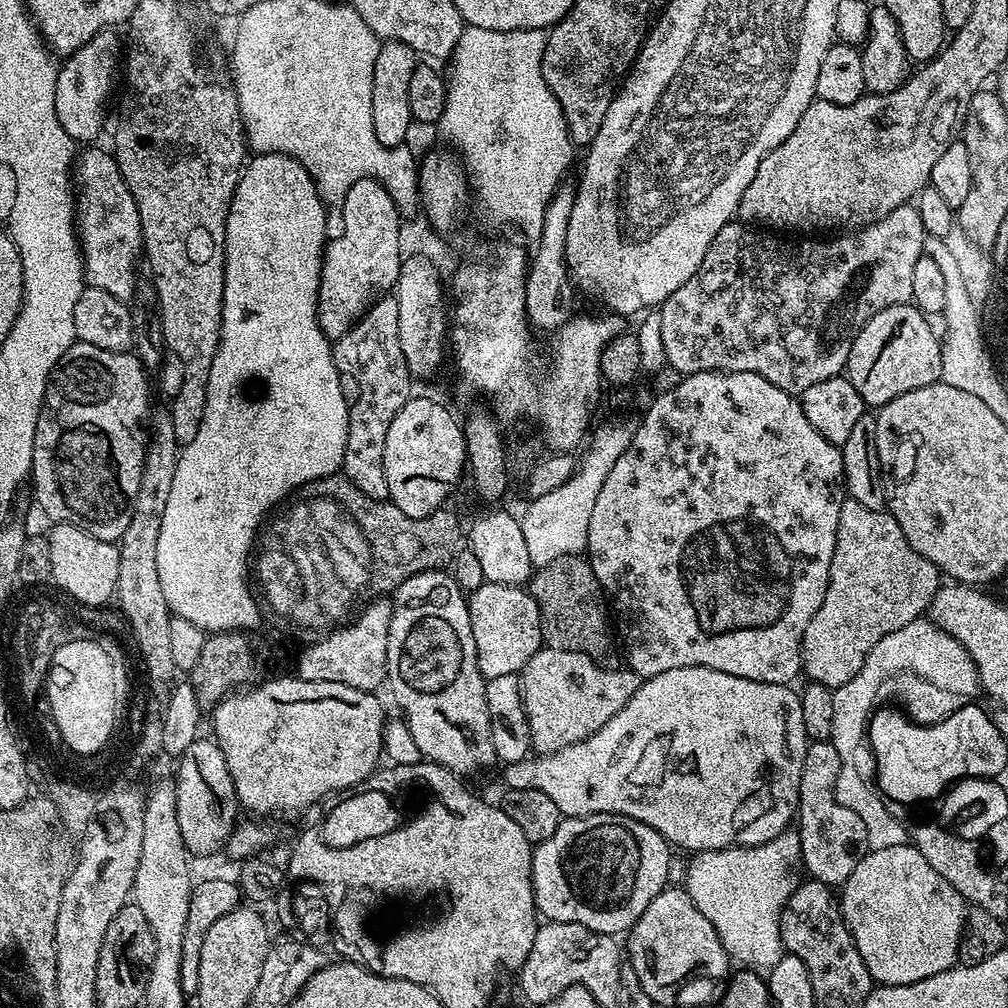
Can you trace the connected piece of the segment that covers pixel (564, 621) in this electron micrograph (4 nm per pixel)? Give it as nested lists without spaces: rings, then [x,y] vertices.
[[[583,555],[556,558],[548,565],[535,569],[530,581],[530,591],[534,602],[538,602],[545,647],[582,653],[600,668],[617,667],[620,658],[617,648],[614,648],[613,625],[606,593],[601,588],[591,564]]]

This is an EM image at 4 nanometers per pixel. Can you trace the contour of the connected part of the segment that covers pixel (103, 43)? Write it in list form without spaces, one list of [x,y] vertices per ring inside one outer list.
[[[115,31],[99,32],[88,43],[67,57],[56,75],[54,108],[62,130],[73,142],[93,143],[102,132],[106,118],[106,108],[114,88],[118,72],[118,56],[122,54],[122,44]]]

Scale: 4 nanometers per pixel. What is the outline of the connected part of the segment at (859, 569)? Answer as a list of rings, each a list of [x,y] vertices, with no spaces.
[[[851,498],[845,499],[842,510],[838,514],[838,538],[834,546],[834,558],[830,562],[830,578],[826,586],[826,598],[822,598],[822,606],[818,606],[818,614],[810,618],[810,626],[806,626],[804,637],[800,643],[800,662],[803,675],[811,683],[821,684],[830,689],[838,689],[866,662],[870,650],[886,638],[886,634],[894,634],[894,630],[902,630],[902,626],[910,626],[910,622],[921,619],[931,609],[936,591],[942,586],[942,573],[936,569],[934,562],[922,558],[910,542],[906,542],[906,534],[902,534],[902,526],[886,510],[866,510],[862,502]]]

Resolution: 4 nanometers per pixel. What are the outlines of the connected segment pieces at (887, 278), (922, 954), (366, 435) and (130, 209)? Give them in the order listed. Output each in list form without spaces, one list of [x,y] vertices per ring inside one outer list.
[[[909,202],[890,210],[880,220],[872,224],[865,224],[859,230],[840,234],[837,240],[800,240],[797,244],[791,244],[788,240],[779,240],[776,236],[763,236],[760,232],[751,232],[749,225],[744,222],[733,222],[722,226],[710,246],[706,250],[706,258],[702,258],[702,266],[670,298],[659,305],[658,315],[662,326],[662,346],[664,347],[664,359],[666,364],[683,374],[693,372],[749,372],[766,378],[766,382],[774,382],[782,390],[799,394],[806,390],[806,386],[814,386],[814,382],[826,382],[826,378],[834,378],[841,375],[847,369],[848,355],[852,349],[854,338],[862,330],[862,326],[874,314],[886,310],[895,304],[906,304],[912,299],[910,281],[914,278],[914,265],[918,258],[924,255],[923,238],[926,235],[922,226],[922,218],[918,218],[918,210],[915,203]]]
[[[911,843],[868,851],[839,889],[838,903],[858,954],[862,954],[862,962],[866,962],[877,985],[922,982],[922,978],[942,974],[953,967],[957,963],[956,955],[961,955],[962,937],[966,932],[966,901]]]
[[[389,294],[380,297],[371,308],[365,311],[364,315],[357,320],[341,340],[335,341],[332,357],[336,368],[345,377],[352,376],[356,383],[356,400],[351,401],[348,410],[348,433],[346,434],[346,450],[344,451],[344,462],[342,474],[366,494],[366,498],[375,500],[388,500],[388,483],[386,482],[386,433],[390,430],[390,422],[406,406],[406,402],[414,395],[412,383],[414,377],[408,369],[406,354],[402,354],[402,338],[399,334],[398,302],[395,295]]]
[[[85,147],[85,152],[81,156],[79,153],[74,160],[74,184],[78,189],[74,200],[74,223],[80,241],[80,255],[84,257],[84,279],[87,287],[106,290],[106,294],[114,294],[114,298],[128,302],[136,292],[136,259],[142,256],[140,215],[136,200],[118,170],[115,155],[96,147]]]

